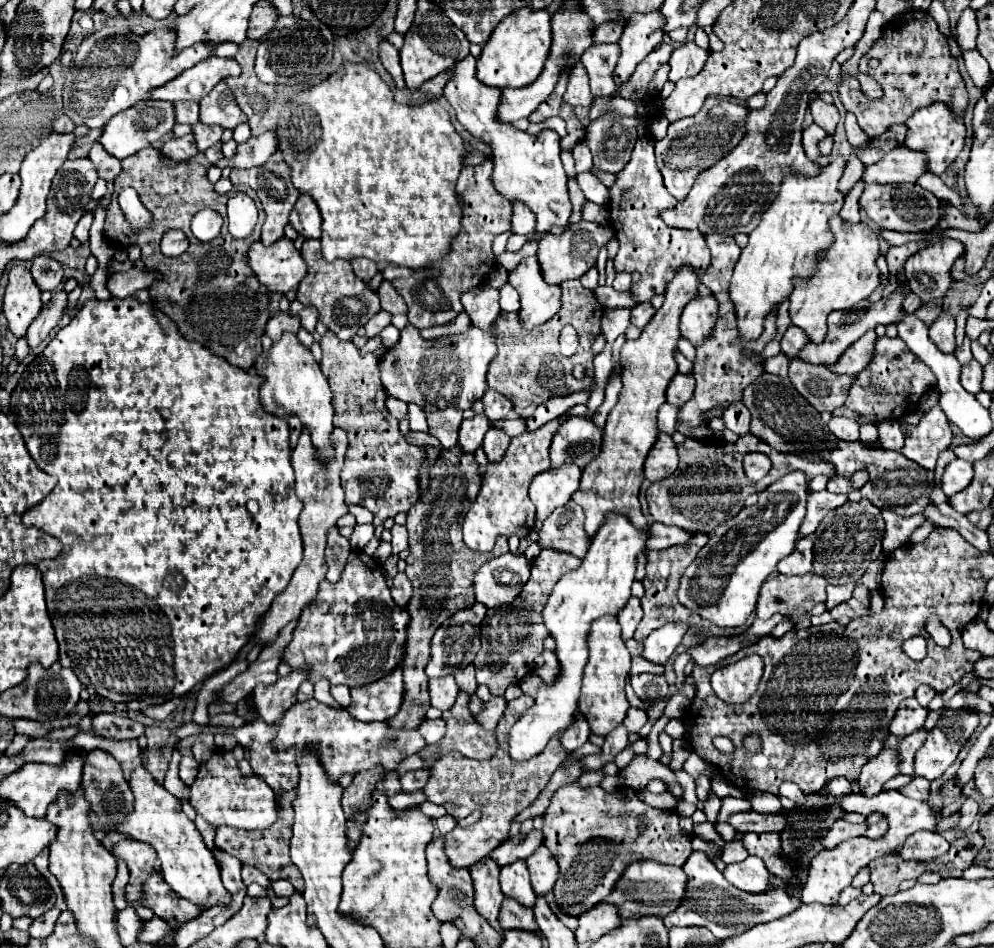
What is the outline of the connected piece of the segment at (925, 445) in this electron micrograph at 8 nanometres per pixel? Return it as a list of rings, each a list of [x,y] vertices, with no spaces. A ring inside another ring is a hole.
[[[936,405],[922,417],[918,427],[908,427],[908,429],[910,435],[906,437],[902,455],[916,461],[924,469],[934,471],[940,451],[948,449],[952,443],[950,423],[944,411]]]

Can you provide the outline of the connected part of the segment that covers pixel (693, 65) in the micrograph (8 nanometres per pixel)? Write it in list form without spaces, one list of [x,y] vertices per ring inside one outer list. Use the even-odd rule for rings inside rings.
[[[682,43],[674,49],[670,57],[670,75],[668,81],[676,83],[682,77],[694,77],[696,73],[702,71],[706,63],[708,51],[700,49],[696,43]]]

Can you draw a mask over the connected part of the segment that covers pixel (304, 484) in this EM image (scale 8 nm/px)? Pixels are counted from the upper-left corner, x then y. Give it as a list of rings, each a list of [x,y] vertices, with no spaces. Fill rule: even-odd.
[[[302,427],[298,445],[292,451],[292,467],[296,473],[296,495],[302,499],[304,509],[300,513],[300,533],[302,533],[302,543],[304,543],[304,559],[294,571],[290,583],[286,589],[274,599],[270,611],[262,617],[262,623],[256,631],[256,637],[260,641],[274,641],[278,637],[278,631],[290,623],[292,619],[298,619],[302,609],[316,597],[318,583],[326,577],[326,561],[324,561],[324,549],[326,549],[326,531],[336,525],[338,517],[348,513],[348,505],[344,503],[344,489],[340,487],[340,471],[344,467],[344,453],[348,447],[346,431],[344,429],[334,429],[332,431],[332,447],[336,451],[334,459],[328,465],[320,465],[316,459],[315,448],[312,445],[310,434],[307,428]]]

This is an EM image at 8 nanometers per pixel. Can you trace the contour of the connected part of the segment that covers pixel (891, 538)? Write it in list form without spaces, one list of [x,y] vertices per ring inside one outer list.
[[[882,511],[882,517],[884,517],[884,541],[882,541],[882,551],[886,555],[890,555],[892,551],[896,551],[900,545],[906,545],[908,543],[908,537],[910,533],[920,525],[924,523],[924,517],[922,515],[912,515],[912,517],[900,517],[896,515],[894,511]]]

